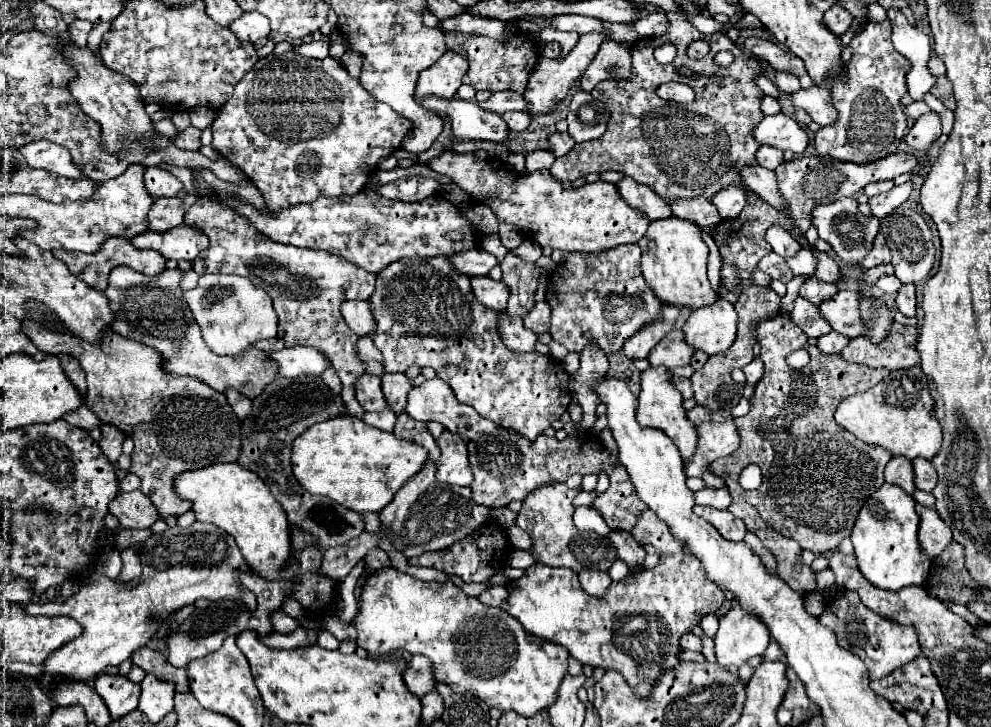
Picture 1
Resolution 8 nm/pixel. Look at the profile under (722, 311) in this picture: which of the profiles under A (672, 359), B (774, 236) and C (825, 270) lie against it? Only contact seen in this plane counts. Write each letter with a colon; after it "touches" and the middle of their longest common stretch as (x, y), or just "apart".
A: touches (685, 341)
B: apart
C: apart

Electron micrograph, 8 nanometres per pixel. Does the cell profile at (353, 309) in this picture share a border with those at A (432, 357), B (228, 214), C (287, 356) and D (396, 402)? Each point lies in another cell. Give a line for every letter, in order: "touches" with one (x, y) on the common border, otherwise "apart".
A: touches (372, 318)
B: touches (344, 319)
C: apart
D: apart

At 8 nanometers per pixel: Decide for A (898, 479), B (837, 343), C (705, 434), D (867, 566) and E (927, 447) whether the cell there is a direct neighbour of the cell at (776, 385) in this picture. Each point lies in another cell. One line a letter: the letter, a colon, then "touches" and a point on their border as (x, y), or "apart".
A: touches (884, 469)
B: touches (825, 353)
C: touches (726, 455)
D: touches (862, 507)
E: touches (853, 434)

